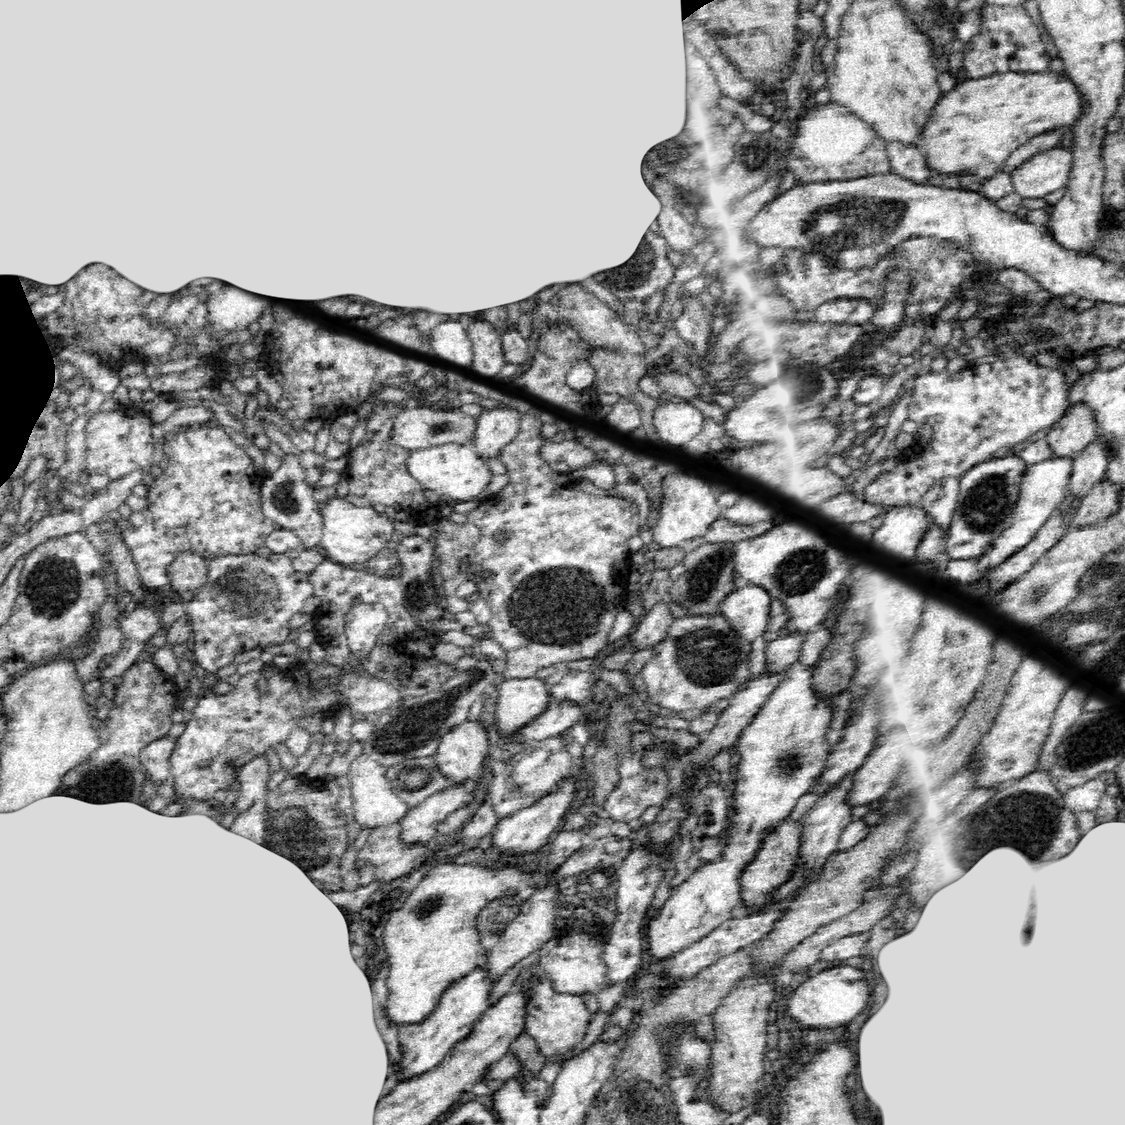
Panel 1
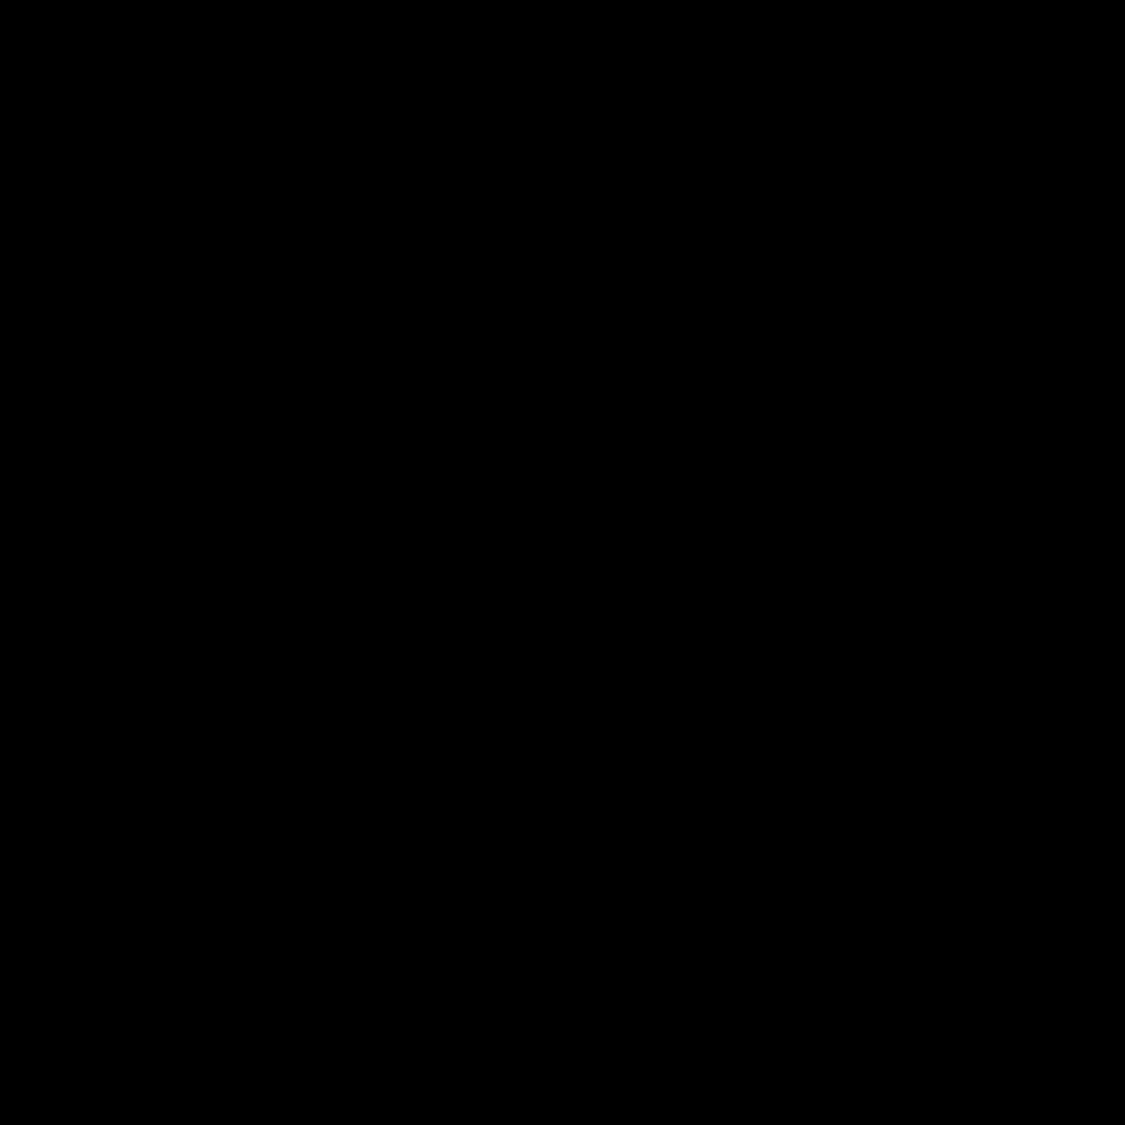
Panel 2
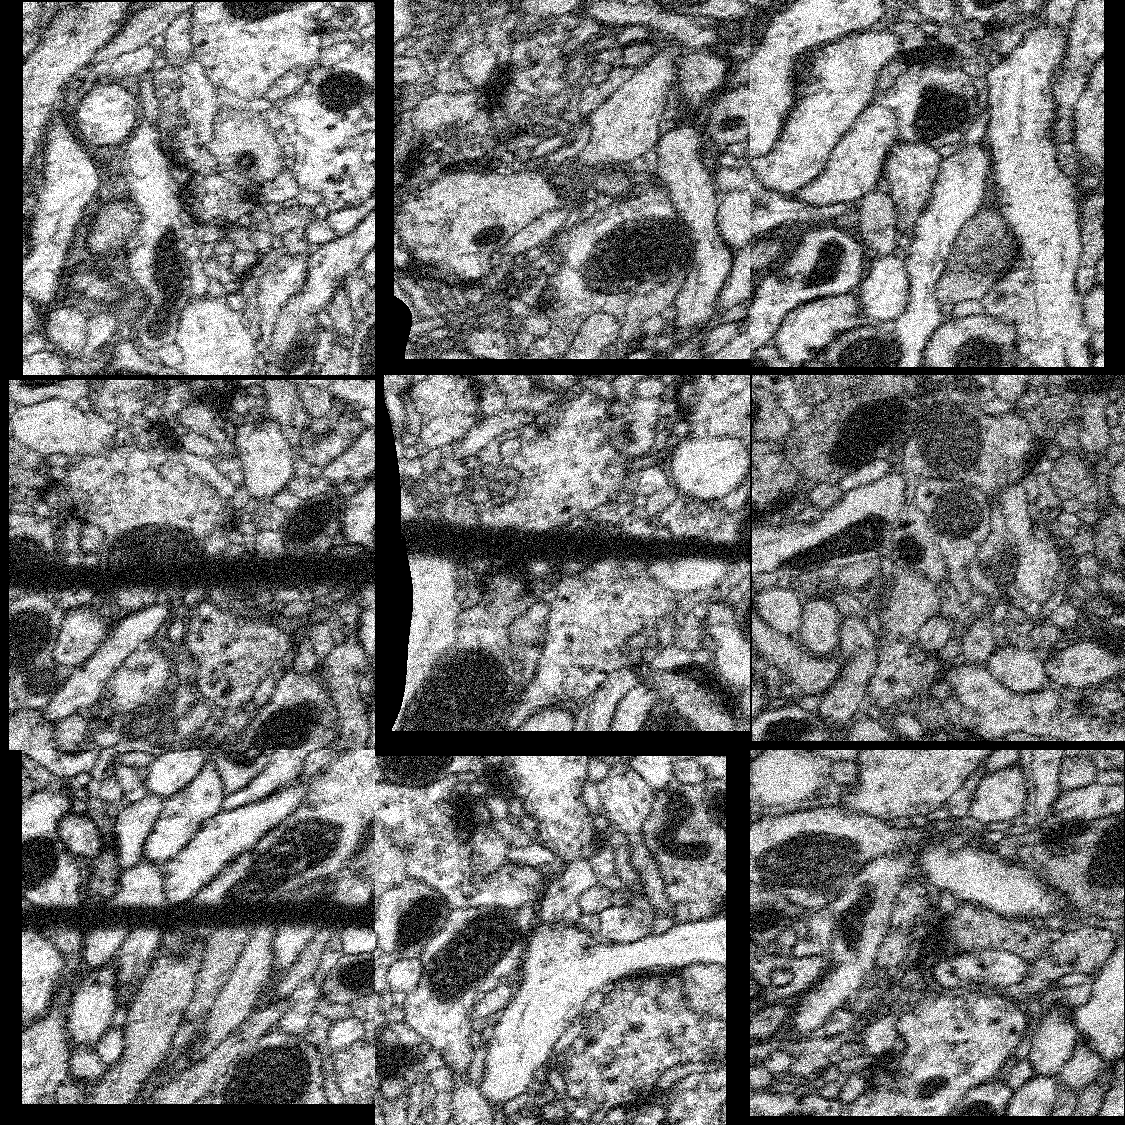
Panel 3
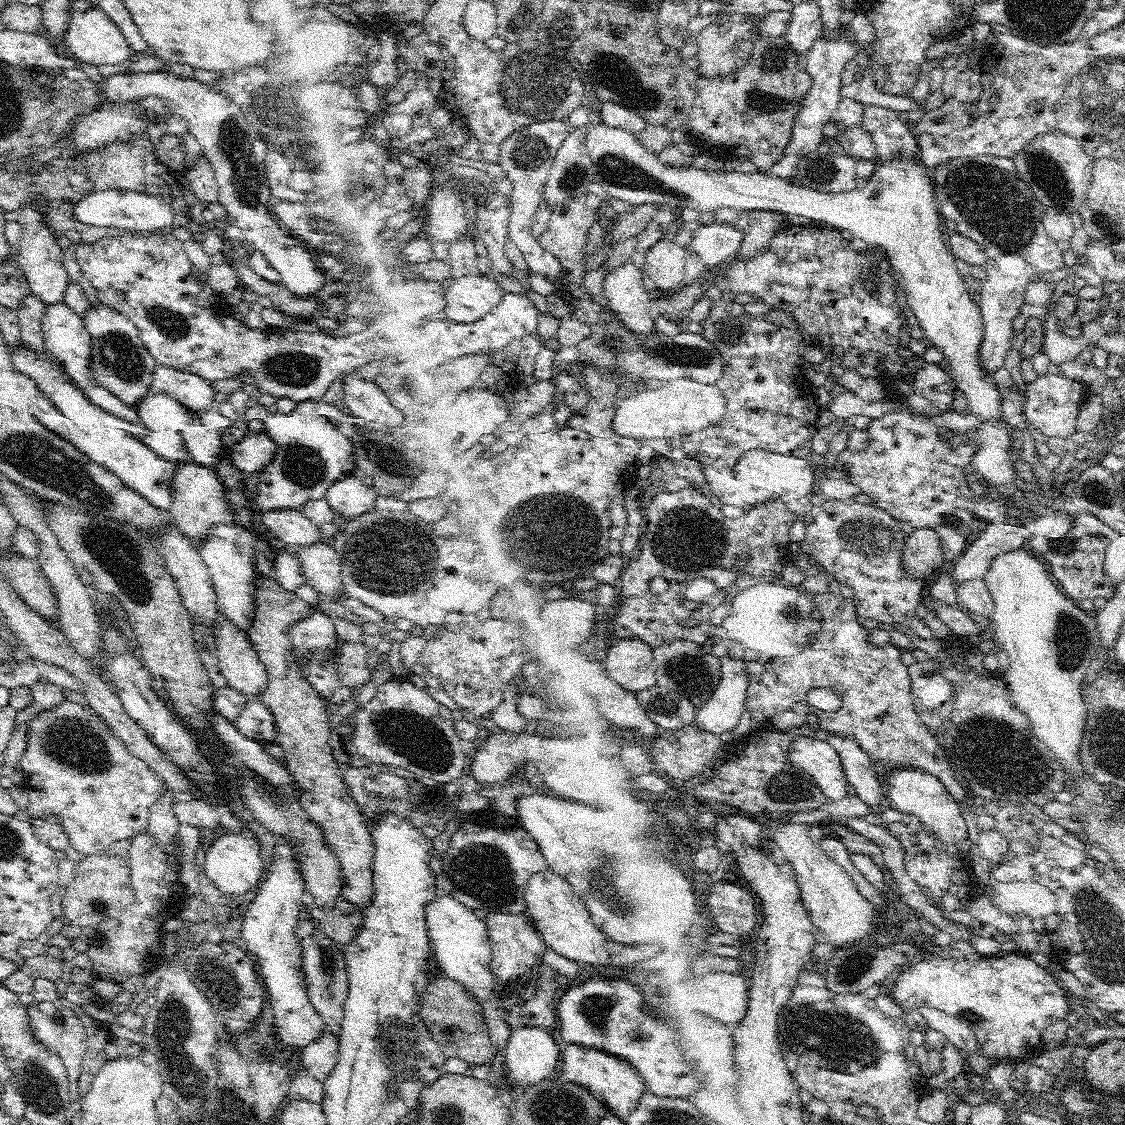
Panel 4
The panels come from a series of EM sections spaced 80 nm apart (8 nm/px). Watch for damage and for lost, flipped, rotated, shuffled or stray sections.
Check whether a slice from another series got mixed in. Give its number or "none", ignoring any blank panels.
none

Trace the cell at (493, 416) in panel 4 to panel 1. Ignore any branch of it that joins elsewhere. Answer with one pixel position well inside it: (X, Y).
(689, 511)

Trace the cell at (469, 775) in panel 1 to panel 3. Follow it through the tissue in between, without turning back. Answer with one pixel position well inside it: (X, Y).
(83, 632)

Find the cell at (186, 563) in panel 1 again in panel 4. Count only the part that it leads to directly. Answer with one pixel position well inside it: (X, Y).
(922, 554)

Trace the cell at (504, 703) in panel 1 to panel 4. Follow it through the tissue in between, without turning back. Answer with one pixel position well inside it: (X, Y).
(569, 621)

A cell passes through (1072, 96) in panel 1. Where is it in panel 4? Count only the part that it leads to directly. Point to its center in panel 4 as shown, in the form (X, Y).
(189, 19)

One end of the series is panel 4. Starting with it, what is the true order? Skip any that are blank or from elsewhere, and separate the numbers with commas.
4, 3, 1

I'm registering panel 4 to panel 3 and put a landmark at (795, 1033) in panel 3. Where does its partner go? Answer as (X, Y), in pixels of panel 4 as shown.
(302, 280)

